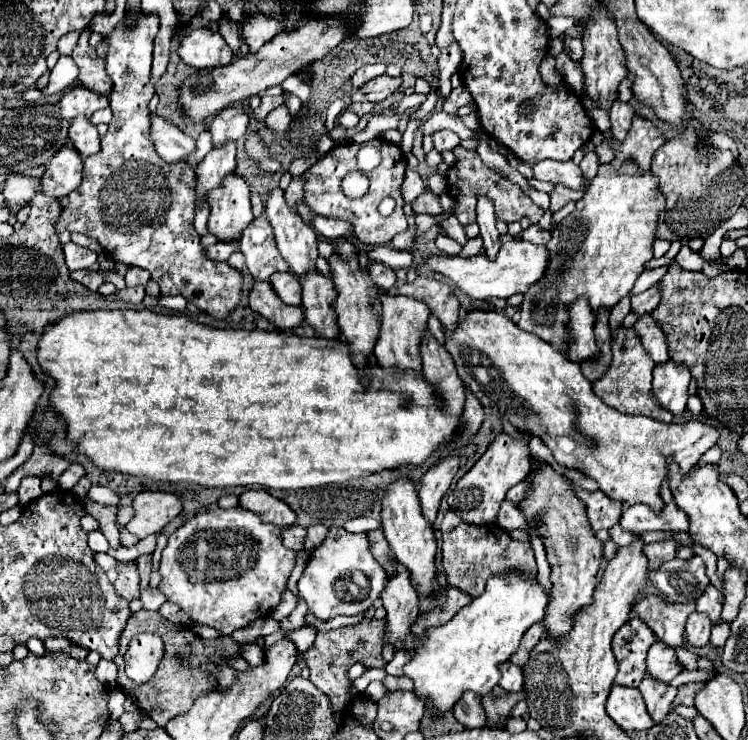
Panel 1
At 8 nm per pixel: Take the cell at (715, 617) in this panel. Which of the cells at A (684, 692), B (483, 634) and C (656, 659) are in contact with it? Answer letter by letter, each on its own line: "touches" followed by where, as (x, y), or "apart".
A: apart
B: apart
C: apart

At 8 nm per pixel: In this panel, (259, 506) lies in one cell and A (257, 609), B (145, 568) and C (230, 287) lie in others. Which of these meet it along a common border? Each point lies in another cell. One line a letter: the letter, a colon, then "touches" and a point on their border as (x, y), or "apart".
A: touches (260, 517)
B: apart
C: apart

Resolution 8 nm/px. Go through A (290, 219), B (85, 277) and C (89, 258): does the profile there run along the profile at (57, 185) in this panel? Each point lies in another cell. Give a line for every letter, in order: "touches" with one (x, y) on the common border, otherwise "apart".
A: apart
B: apart
C: apart

